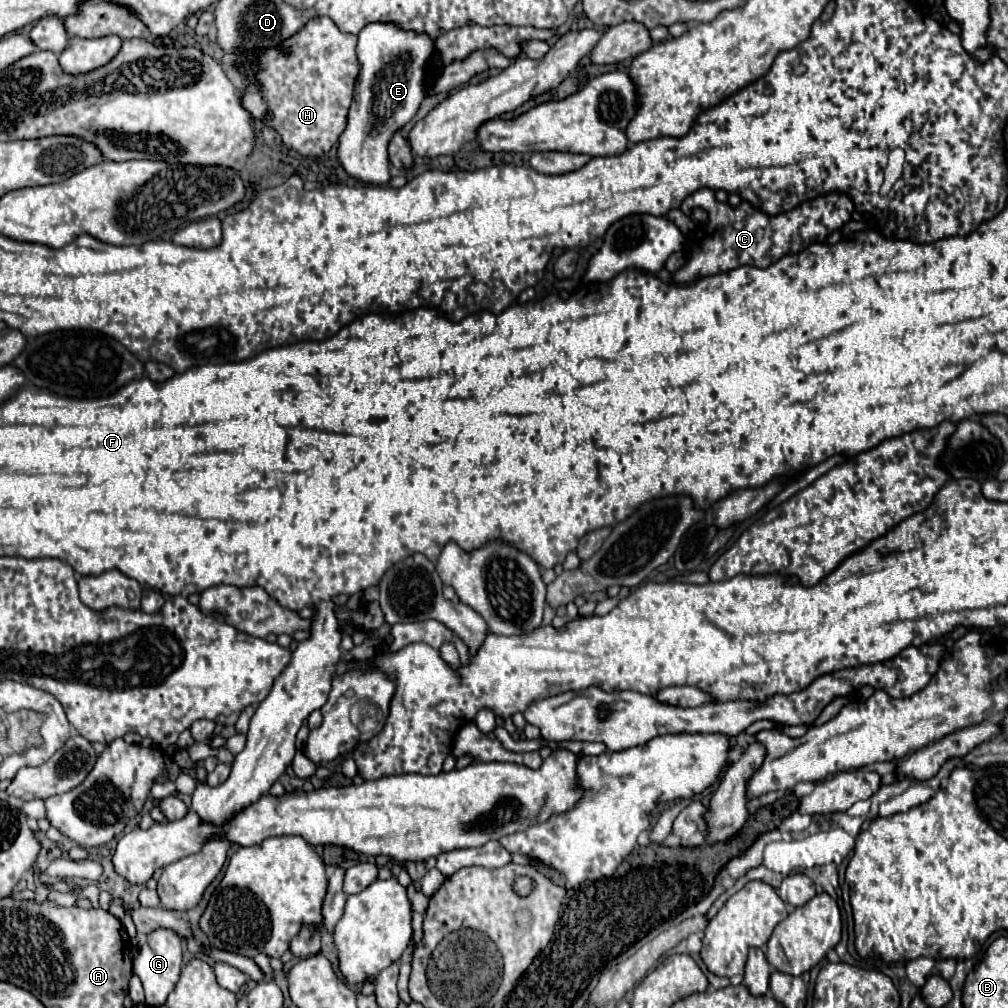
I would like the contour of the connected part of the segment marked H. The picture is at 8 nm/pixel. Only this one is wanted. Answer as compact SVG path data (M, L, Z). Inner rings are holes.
M316 16L304 24L294 36L286 38L280 46L264 48L260 50L250 64L238 66L242 82L244 82L244 94L242 94L242 106L256 118L262 120L268 128L280 134L282 142L304 154L304 156L322 156L326 154L340 138L340 134L346 128L346 116L352 102L354 92L354 80L358 78L358 58L356 58L356 36L344 34L338 30L338 26L326 18ZM266 114L272 114L272 118L266 118Z

